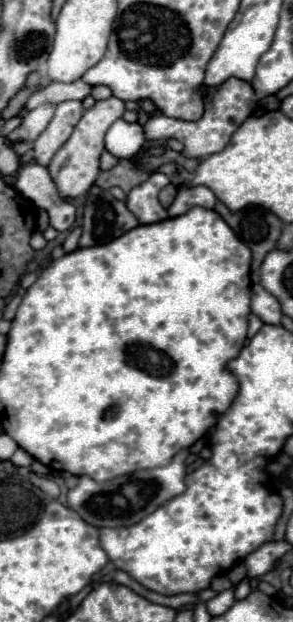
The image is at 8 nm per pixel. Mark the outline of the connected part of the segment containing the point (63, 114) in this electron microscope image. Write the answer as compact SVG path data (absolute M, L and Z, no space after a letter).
M63 101L55 107L55 115L47 129L37 137L33 147L33 159L39 165L49 165L51 157L57 153L57 149L69 139L73 133L73 127L83 115L83 103L81 101Z

